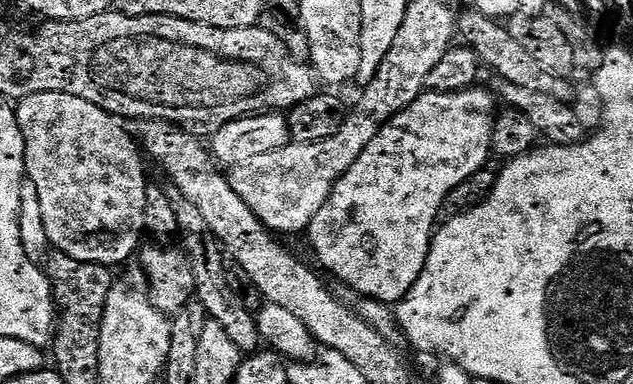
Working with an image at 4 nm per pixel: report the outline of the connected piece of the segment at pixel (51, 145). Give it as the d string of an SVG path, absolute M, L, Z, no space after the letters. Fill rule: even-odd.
M32 93L32 97L17 100L16 114L24 137L26 178L36 185L36 194L40 196L44 233L48 233L51 248L76 257L76 261L111 269L117 268L117 263L128 262L133 255L135 258L145 232L148 178L142 168L144 157L139 144L132 135L130 140L129 133L122 128L123 120L92 105L92 101L84 101L84 97L72 97L72 93Z

